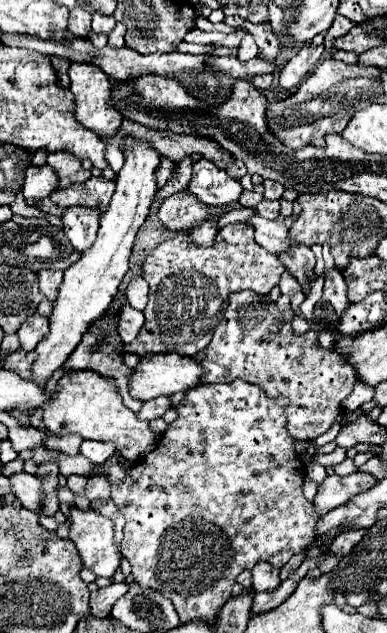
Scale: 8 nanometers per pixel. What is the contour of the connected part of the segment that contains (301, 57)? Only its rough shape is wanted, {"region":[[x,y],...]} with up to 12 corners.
{"region":[[303,46],[279,72],[281,88],[299,86],[319,64],[323,46]]}

